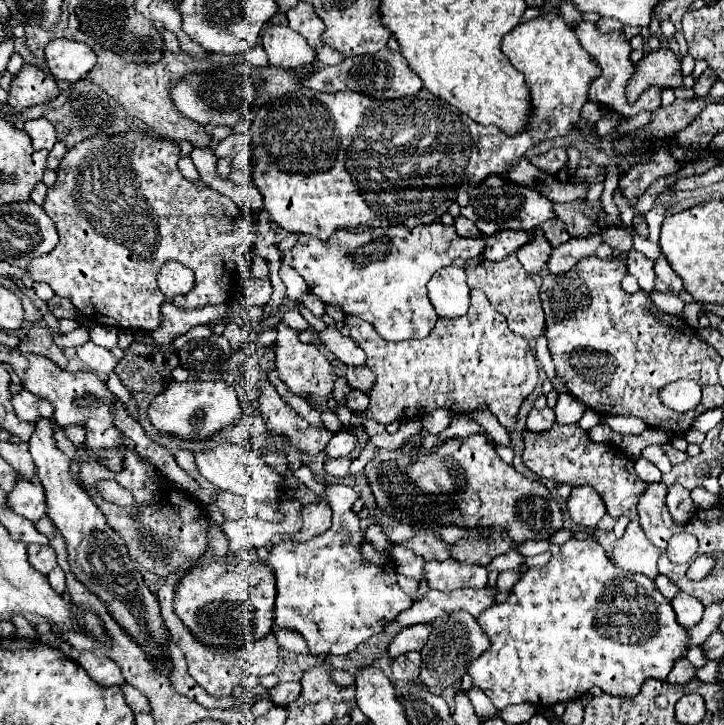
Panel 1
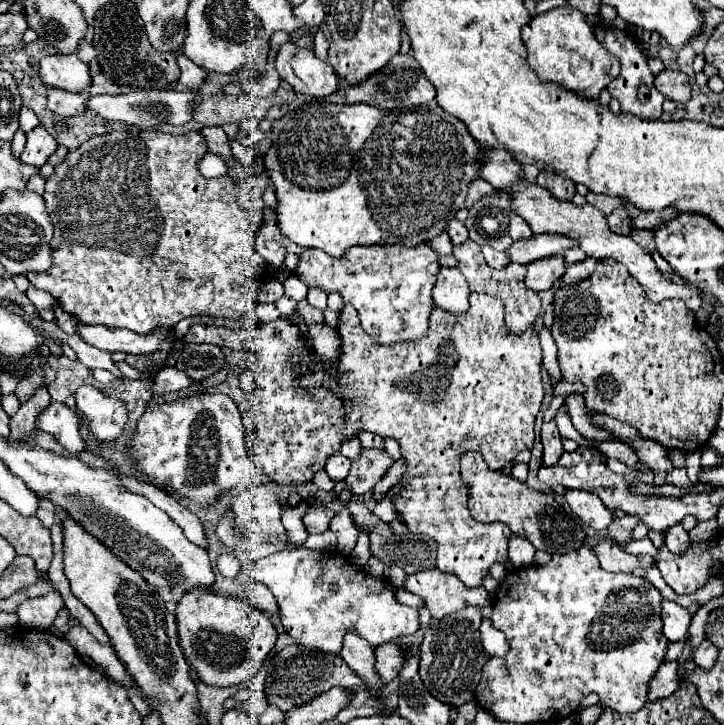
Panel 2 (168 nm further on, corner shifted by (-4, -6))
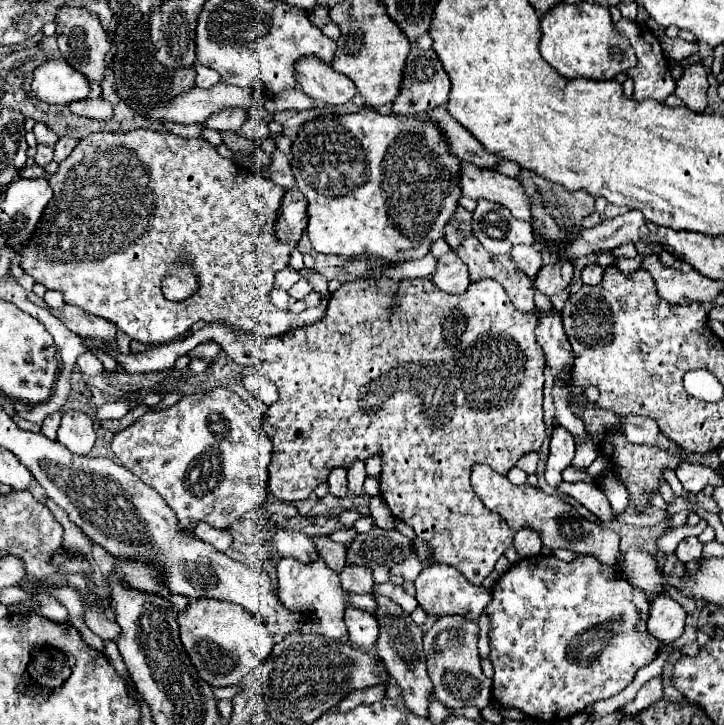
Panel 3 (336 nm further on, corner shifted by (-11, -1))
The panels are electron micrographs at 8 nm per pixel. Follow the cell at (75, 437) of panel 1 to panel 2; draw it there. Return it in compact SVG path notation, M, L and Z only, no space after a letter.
M83 385L75 391L77 407L91 421L91 431L101 441L113 441L121 435L127 421L127 409L121 401L105 397L99 389Z

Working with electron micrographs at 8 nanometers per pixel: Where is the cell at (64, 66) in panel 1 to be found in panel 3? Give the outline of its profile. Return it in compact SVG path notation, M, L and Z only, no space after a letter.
M48 60L34 72L34 94L50 104L68 104L84 100L90 94L90 86L66 60Z

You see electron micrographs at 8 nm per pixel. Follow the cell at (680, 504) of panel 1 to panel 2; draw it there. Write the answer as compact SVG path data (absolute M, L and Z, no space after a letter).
M675 525L673 529L669 529L667 531L667 535L665 535L665 545L667 545L667 549L671 551L671 553L675 553L675 555L681 555L681 553L685 553L687 551L687 547L689 547L689 535L687 535L687 531L681 527L681 525Z

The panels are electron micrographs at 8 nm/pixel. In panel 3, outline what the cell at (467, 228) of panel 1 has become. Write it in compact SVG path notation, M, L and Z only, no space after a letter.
M458 206L456 214L446 222L444 234L450 248L460 246L460 242L472 234L472 214L466 212L462 206Z

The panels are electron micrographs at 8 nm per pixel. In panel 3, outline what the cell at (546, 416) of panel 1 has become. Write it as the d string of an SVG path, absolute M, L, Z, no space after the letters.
M562 426L552 428L552 440L550 440L550 458L546 462L546 482L550 486L558 486L562 482L562 470L572 464L576 450L574 436L564 430Z

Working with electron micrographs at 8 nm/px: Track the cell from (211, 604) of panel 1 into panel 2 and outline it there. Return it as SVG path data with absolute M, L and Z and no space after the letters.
M213 591L185 593L177 603L175 617L179 645L189 665L195 669L197 677L211 687L241 685L259 671L265 657L275 647L277 631L273 623L241 599L219 597Z

